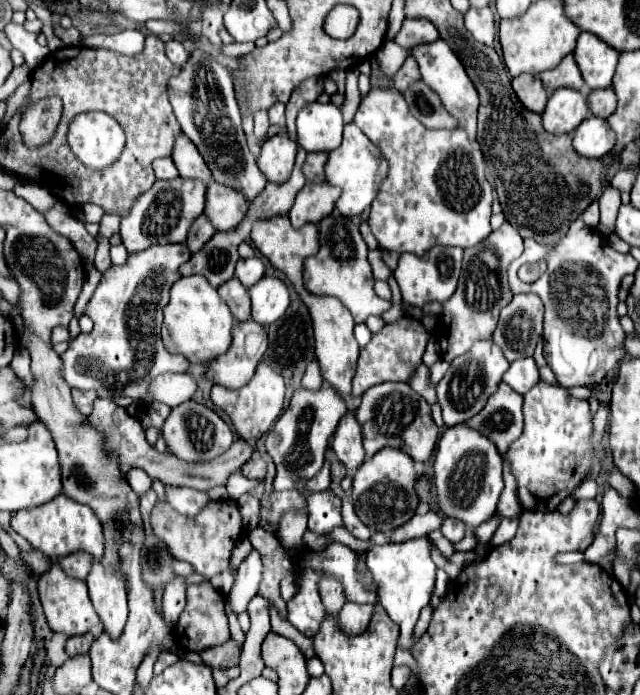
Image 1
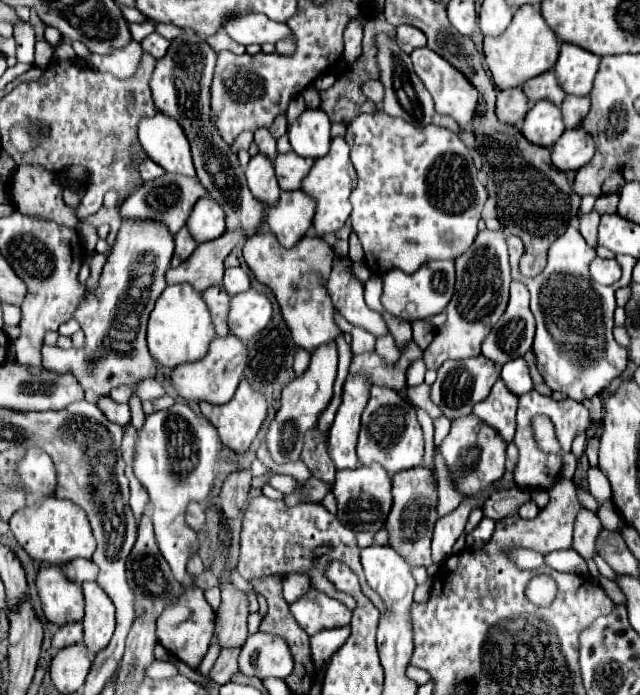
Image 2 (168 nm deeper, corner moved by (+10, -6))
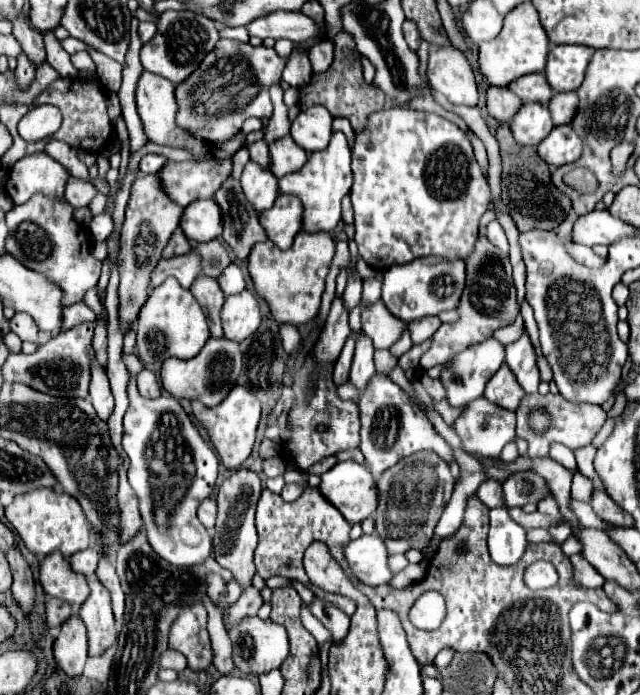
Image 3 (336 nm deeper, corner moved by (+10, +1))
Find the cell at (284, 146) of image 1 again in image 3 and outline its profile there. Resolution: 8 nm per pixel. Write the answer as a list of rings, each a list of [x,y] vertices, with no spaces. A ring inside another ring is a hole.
[[[250,160],[244,166],[240,184],[242,184],[246,198],[252,202],[252,206],[258,212],[272,208],[278,196],[278,180],[274,174],[270,174],[268,168],[262,168],[258,162]]]

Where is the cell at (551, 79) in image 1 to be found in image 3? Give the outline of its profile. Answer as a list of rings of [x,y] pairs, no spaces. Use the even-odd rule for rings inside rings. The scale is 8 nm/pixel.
[[[526,74],[518,80],[514,80],[512,84],[508,84],[508,88],[518,94],[522,98],[522,102],[542,102],[548,104],[554,96],[548,80],[544,74]]]

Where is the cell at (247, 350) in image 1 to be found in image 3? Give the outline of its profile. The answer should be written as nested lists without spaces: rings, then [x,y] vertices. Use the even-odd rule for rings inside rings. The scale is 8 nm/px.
[[[222,336],[222,338],[210,338],[196,358],[190,358],[190,360],[168,358],[162,364],[160,378],[162,378],[164,390],[170,392],[170,396],[202,400],[206,406],[216,406],[228,396],[228,392],[236,384],[240,368],[242,368],[242,352],[238,342]]]

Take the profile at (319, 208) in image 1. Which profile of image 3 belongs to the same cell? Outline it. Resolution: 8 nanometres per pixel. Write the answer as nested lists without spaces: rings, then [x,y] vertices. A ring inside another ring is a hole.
[[[280,194],[270,210],[260,212],[260,222],[268,238],[280,250],[290,248],[294,236],[302,230],[302,212],[302,202],[290,194]]]

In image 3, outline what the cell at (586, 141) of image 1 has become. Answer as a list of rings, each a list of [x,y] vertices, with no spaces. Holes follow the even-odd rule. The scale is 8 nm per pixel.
[[[556,126],[542,144],[538,144],[538,154],[544,162],[558,168],[564,164],[572,164],[582,156],[584,144],[582,138],[568,126]]]

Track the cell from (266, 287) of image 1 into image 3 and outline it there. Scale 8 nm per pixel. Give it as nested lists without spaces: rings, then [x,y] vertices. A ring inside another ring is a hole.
[[[242,290],[240,294],[226,296],[222,308],[222,326],[224,336],[236,342],[252,336],[260,326],[262,314],[256,296],[250,290]]]

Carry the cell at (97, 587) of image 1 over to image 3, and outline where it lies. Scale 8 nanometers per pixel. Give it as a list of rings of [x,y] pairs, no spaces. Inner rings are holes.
[[[96,576],[88,578],[88,586],[92,592],[82,604],[78,616],[88,630],[88,654],[98,656],[116,642],[116,624],[110,606],[110,592]]]

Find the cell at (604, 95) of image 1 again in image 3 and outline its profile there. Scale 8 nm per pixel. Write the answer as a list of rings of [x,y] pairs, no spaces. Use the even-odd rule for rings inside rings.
[[[560,92],[550,100],[548,108],[550,108],[552,120],[556,126],[570,124],[574,118],[574,112],[578,108],[578,94],[576,92]]]

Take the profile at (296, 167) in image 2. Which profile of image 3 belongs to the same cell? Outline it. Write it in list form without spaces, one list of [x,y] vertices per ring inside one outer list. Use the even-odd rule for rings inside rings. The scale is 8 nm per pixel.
[[[284,136],[270,144],[270,172],[280,180],[286,174],[300,170],[308,160],[308,154],[294,144],[292,136]]]

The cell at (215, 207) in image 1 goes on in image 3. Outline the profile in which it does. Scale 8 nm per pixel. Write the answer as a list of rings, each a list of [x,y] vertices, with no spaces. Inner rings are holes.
[[[214,198],[192,202],[180,220],[180,228],[192,242],[210,242],[222,234],[222,214]]]

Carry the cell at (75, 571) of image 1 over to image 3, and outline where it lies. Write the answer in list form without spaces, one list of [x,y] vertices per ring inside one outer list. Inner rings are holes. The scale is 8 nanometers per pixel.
[[[86,548],[82,552],[76,552],[72,558],[70,558],[70,566],[74,572],[78,574],[84,574],[84,576],[90,576],[96,572],[96,566],[98,566],[98,552],[94,548]]]

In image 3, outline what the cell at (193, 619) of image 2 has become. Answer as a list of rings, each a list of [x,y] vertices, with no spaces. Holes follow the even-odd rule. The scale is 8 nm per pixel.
[[[202,602],[182,608],[168,632],[168,646],[186,656],[188,668],[206,670],[212,664],[212,648],[206,630],[206,610]]]

